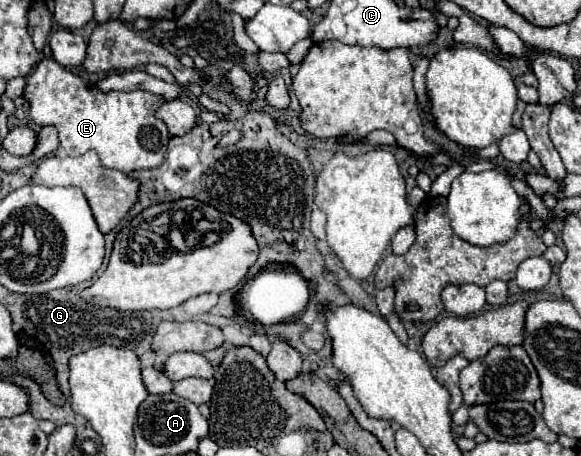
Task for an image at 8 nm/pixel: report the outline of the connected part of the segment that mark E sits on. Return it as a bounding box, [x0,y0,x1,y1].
[24,58,170,174]

